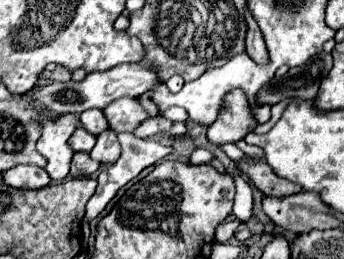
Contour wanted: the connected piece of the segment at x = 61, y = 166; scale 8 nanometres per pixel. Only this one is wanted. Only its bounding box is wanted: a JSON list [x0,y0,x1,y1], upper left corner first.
[36,113,78,181]

